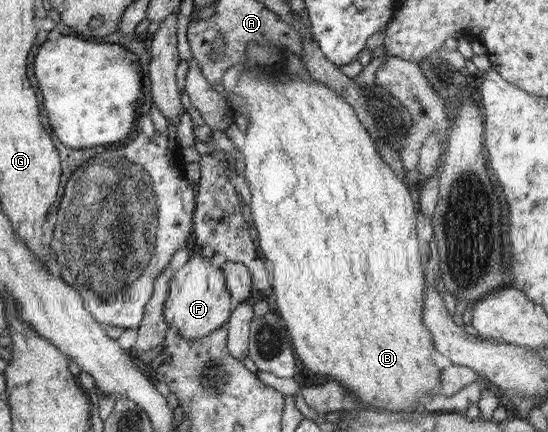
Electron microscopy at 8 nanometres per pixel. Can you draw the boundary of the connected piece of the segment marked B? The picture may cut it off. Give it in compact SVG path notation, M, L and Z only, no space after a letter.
M266 72L242 74L234 93L242 97L250 112L237 112L236 116L244 132L244 173L243 176L251 187L252 199L247 208L249 222L258 230L258 247L262 256L270 263L273 275L271 293L276 297L274 310L284 320L296 357L302 365L314 373L326 375L328 379L339 381L363 405L371 405L382 412L424 411L420 399L440 385L440 369L430 359L434 351L433 335L424 322L425 291L424 271L422 271L422 251L418 245L416 233L416 203L410 189L404 185L400 176L382 161L377 144L371 133L362 126L354 108L333 89L323 83L308 84L287 72L286 79L276 82Z

